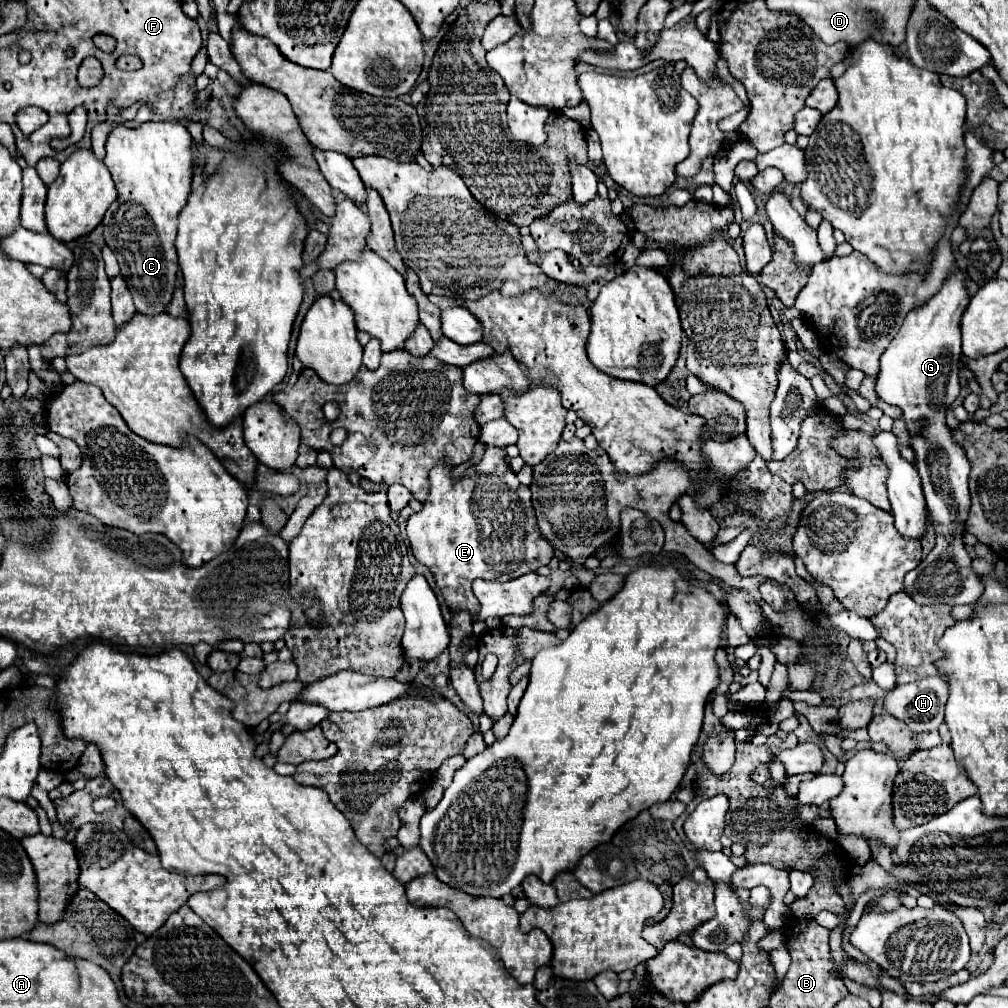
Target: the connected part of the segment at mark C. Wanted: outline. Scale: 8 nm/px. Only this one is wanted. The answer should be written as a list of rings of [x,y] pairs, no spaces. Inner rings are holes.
[[[146,122],[140,128],[124,128],[114,126],[112,134],[106,142],[106,168],[112,174],[112,180],[118,190],[116,202],[108,208],[102,224],[104,224],[104,240],[106,246],[116,252],[120,274],[126,280],[126,286],[134,298],[136,312],[146,316],[156,316],[166,312],[174,288],[176,288],[176,274],[178,274],[178,260],[176,260],[176,218],[186,204],[186,198],[192,188],[192,138],[190,132],[178,122]]]

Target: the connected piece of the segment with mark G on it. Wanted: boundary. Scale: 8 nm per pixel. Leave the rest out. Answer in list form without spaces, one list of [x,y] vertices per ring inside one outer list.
[[[956,272],[944,286],[942,290],[932,296],[922,308],[914,308],[908,312],[900,332],[894,336],[890,342],[888,350],[880,358],[880,372],[876,378],[876,396],[880,396],[884,402],[898,406],[904,416],[904,424],[908,428],[908,434],[912,434],[912,450],[916,454],[914,466],[922,478],[922,490],[926,496],[928,512],[934,522],[936,530],[936,546],[932,552],[920,562],[918,568],[906,574],[904,586],[906,594],[912,596],[918,604],[976,604],[976,600],[984,592],[984,582],[982,578],[972,570],[972,558],[968,556],[968,550],[964,546],[964,524],[968,520],[968,508],[970,508],[970,492],[968,492],[968,476],[970,476],[970,464],[966,458],[964,448],[952,438],[952,430],[946,424],[946,410],[950,404],[958,398],[960,394],[960,382],[958,382],[958,370],[960,370],[960,320],[962,314],[970,302],[970,296],[964,288],[964,272]]]

